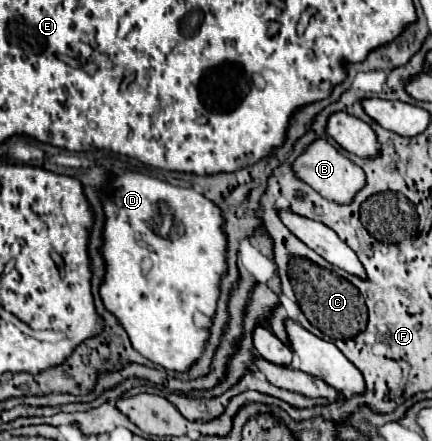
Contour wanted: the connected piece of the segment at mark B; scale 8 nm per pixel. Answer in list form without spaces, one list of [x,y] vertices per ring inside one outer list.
[[[316,137],[314,141],[310,141],[306,145],[306,149],[296,157],[296,161],[292,163],[292,169],[296,173],[298,179],[302,179],[304,183],[308,183],[314,191],[318,191],[322,197],[336,201],[336,203],[350,203],[350,199],[354,197],[354,193],[362,187],[364,183],[364,171],[354,165],[350,159],[346,159],[344,155],[340,155],[326,139]]]

